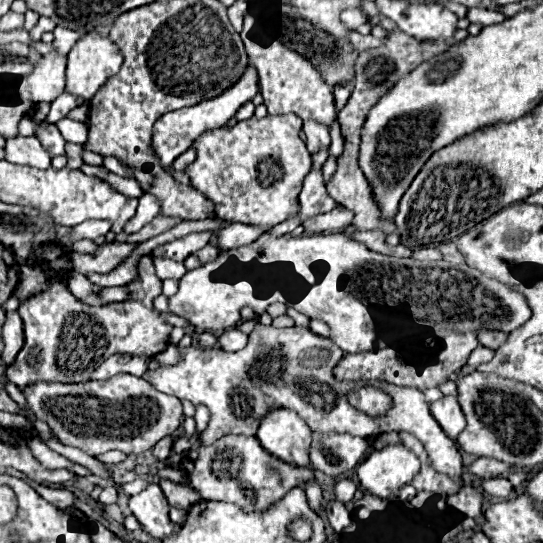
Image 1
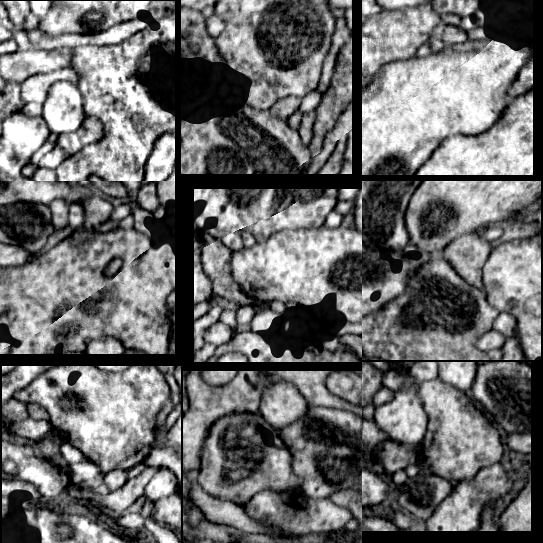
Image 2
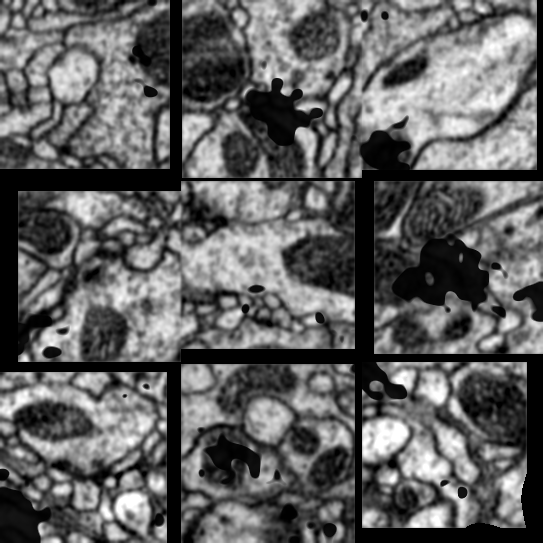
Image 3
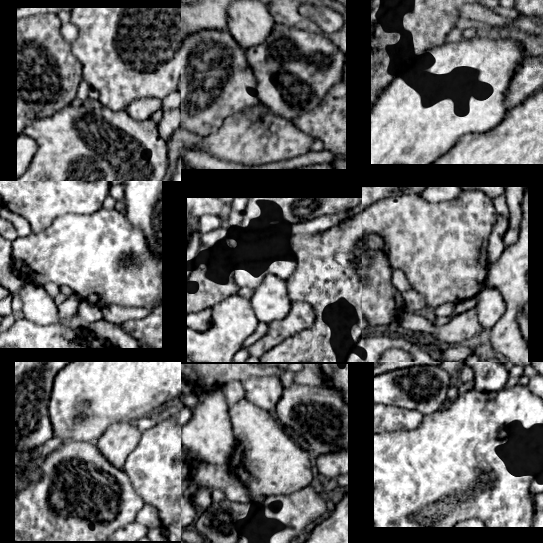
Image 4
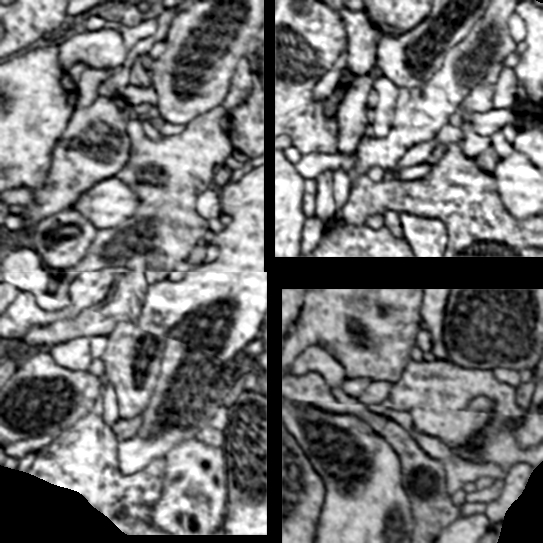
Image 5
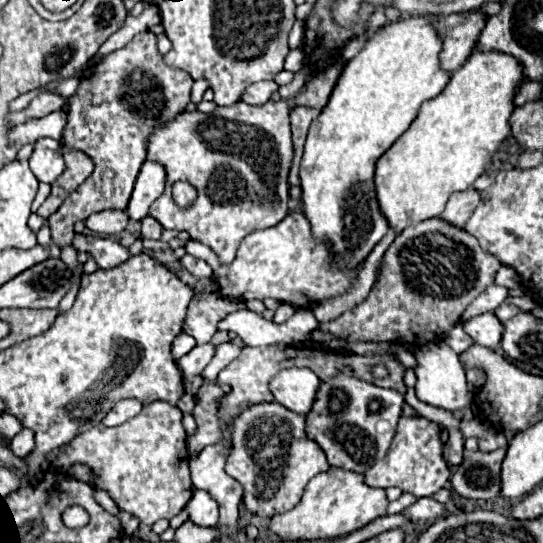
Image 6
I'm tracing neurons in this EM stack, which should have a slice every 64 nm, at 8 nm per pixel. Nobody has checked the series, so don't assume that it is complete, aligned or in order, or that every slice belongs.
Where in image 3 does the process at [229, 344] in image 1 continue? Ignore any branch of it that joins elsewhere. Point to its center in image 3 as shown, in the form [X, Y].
[228, 320]

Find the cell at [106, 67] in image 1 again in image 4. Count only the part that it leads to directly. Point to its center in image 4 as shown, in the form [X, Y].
[271, 301]

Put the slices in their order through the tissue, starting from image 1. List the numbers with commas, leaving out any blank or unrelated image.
1, 5, 3, 2, 4, 6

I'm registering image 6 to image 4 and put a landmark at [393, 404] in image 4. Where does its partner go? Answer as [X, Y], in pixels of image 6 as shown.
[21, 309]

